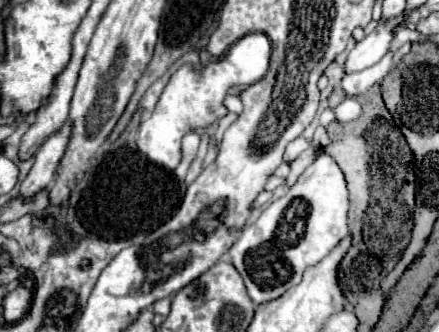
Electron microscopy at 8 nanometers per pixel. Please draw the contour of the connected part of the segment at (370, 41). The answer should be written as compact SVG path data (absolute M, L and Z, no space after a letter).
M396 16L396 18L376 26L370 34L366 34L360 42L356 42L344 62L344 74L374 66L386 54L386 48L392 42L392 28L402 20L404 20L402 16Z

